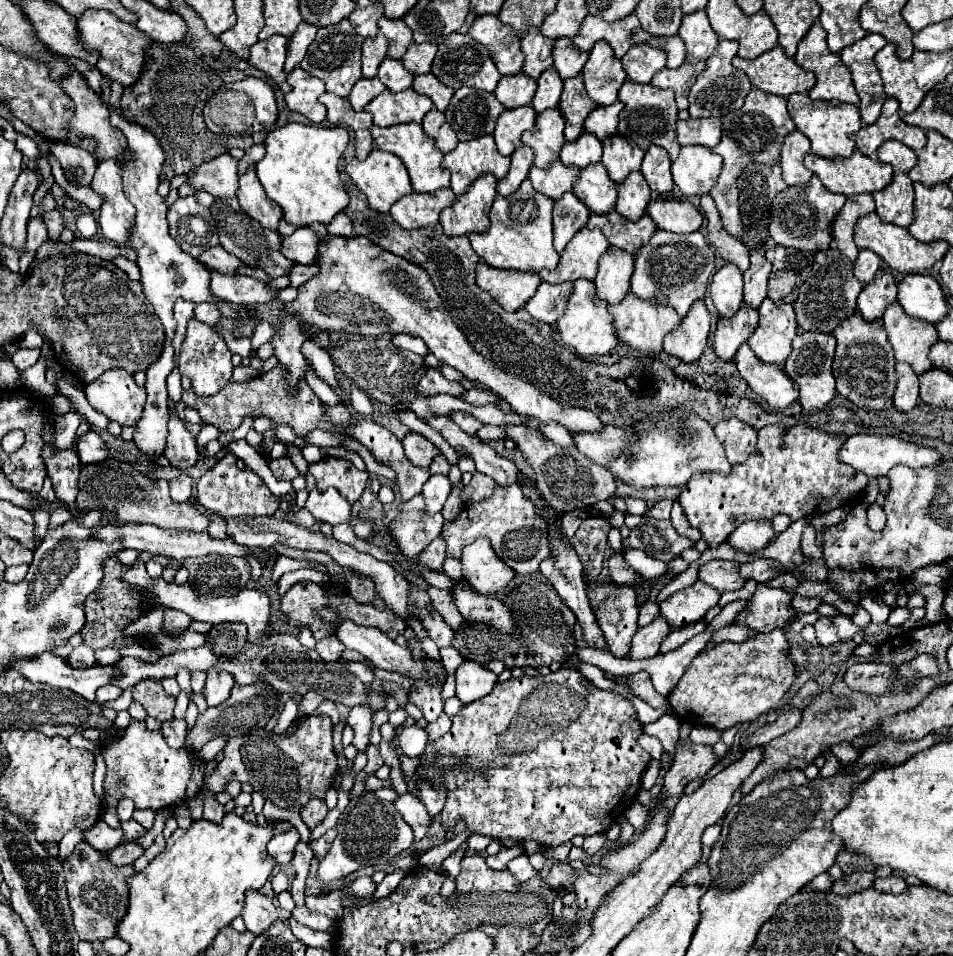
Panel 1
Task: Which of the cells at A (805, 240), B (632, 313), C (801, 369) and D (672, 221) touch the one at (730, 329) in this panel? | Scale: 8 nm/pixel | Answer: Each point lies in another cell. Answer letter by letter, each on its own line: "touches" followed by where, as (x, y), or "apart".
A: apart
B: apart
C: apart
D: apart

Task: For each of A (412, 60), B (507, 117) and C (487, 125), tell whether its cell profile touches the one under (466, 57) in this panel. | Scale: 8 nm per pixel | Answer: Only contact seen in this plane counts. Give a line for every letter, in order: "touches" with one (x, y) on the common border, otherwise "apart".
A: touches (433, 58)
B: apart
C: touches (474, 88)

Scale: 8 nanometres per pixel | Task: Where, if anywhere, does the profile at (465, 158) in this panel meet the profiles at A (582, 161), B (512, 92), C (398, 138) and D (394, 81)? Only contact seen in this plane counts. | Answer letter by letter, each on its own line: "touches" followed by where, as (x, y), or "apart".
A: apart
B: apart
C: touches (447, 169)
D: apart

